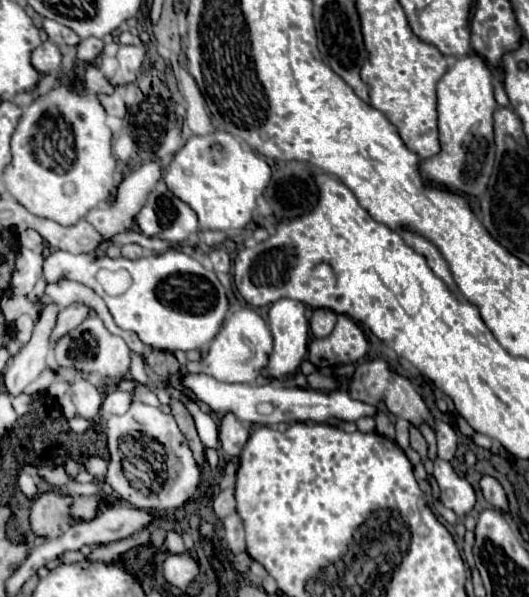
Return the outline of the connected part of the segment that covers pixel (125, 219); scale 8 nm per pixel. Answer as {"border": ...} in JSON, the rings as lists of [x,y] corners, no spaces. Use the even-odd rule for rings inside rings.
{"border":[[[147,163],[147,165],[141,165],[139,169],[131,171],[129,175],[125,175],[125,179],[121,181],[121,185],[117,187],[117,193],[113,197],[113,201],[109,205],[101,205],[97,209],[91,209],[87,213],[87,221],[99,231],[101,235],[101,243],[97,247],[97,251],[107,251],[107,247],[111,245],[111,237],[115,237],[117,233],[123,233],[127,229],[133,227],[135,223],[135,217],[137,213],[141,211],[141,207],[145,205],[149,193],[155,189],[155,185],[159,183],[159,179],[163,177],[163,169],[161,169],[161,163]]]}

